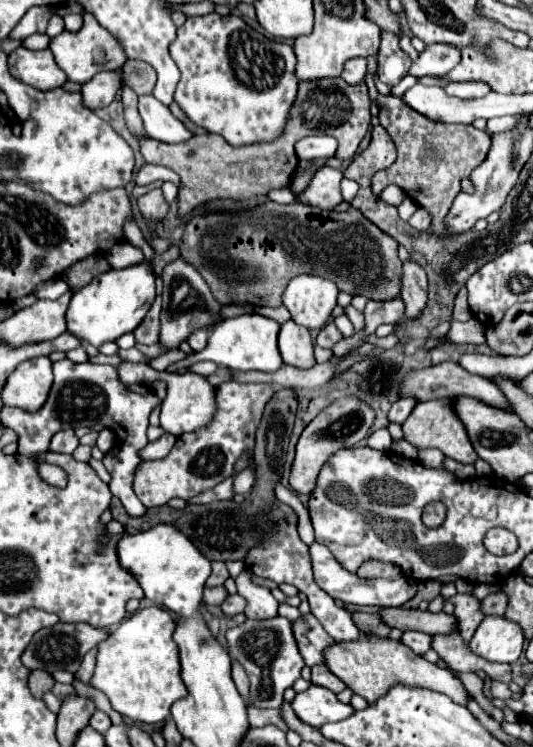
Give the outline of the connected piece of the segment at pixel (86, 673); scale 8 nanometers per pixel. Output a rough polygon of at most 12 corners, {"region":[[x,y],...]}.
{"region":[[95,649],[83,657],[79,677],[83,683],[89,683],[93,675],[93,661],[95,661]]}

